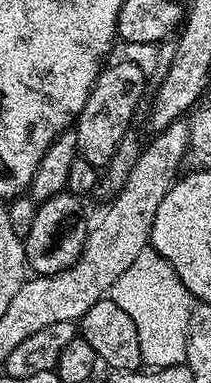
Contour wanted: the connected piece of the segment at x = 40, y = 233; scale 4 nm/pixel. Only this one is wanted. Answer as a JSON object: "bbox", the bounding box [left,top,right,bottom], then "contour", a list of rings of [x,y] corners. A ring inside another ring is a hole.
{"bbox":[22,190,89,276],"contour":[[[64,190],[36,207],[33,226],[29,226],[29,234],[22,237],[27,266],[32,273],[52,276],[77,262],[89,231],[89,223],[87,224],[86,218],[83,217],[83,204],[84,201],[80,197]]]}

